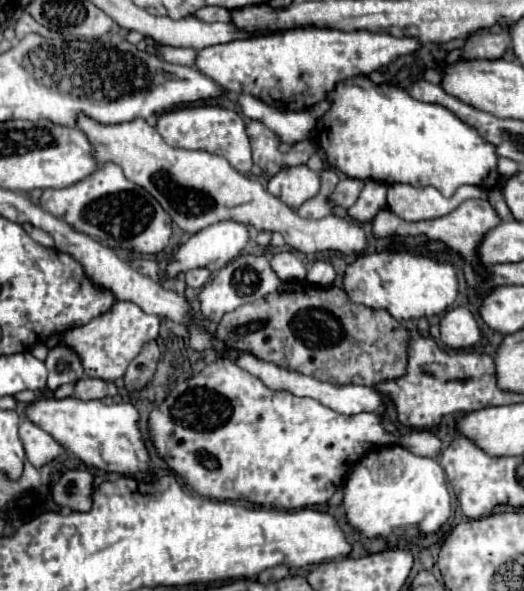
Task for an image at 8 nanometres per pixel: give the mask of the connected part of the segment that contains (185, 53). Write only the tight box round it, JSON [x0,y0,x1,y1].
[159,46,197,66]

